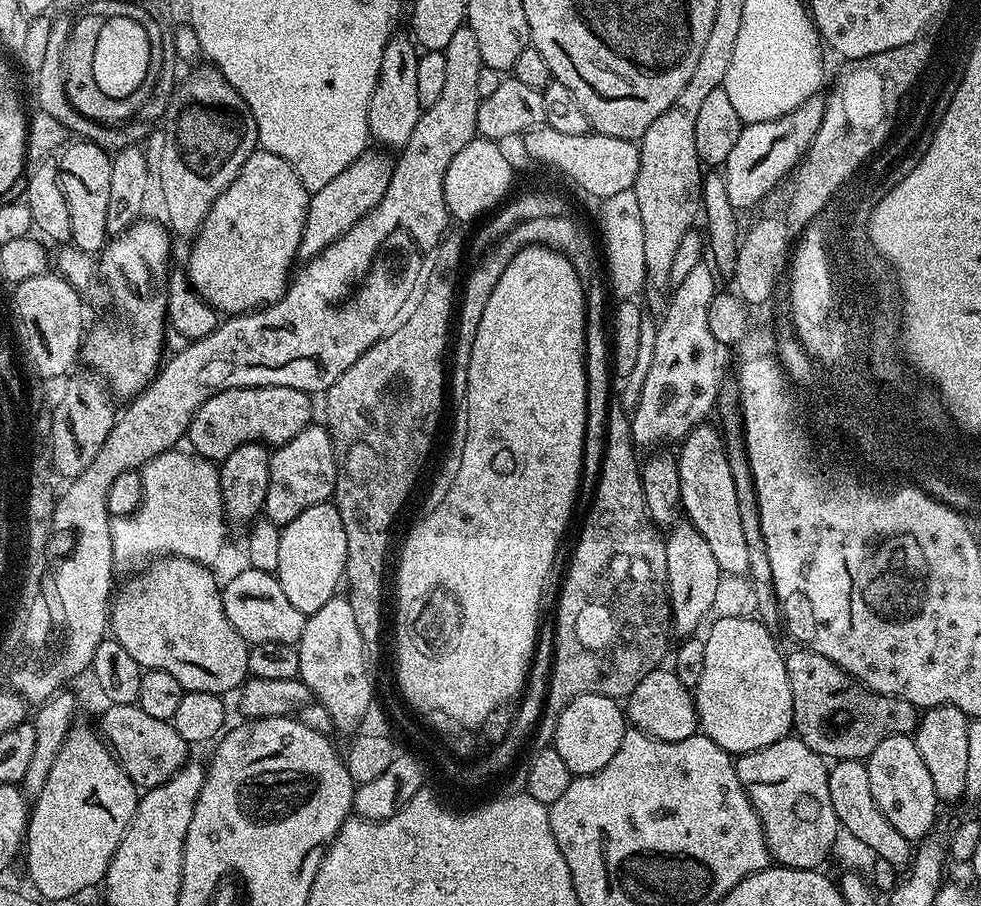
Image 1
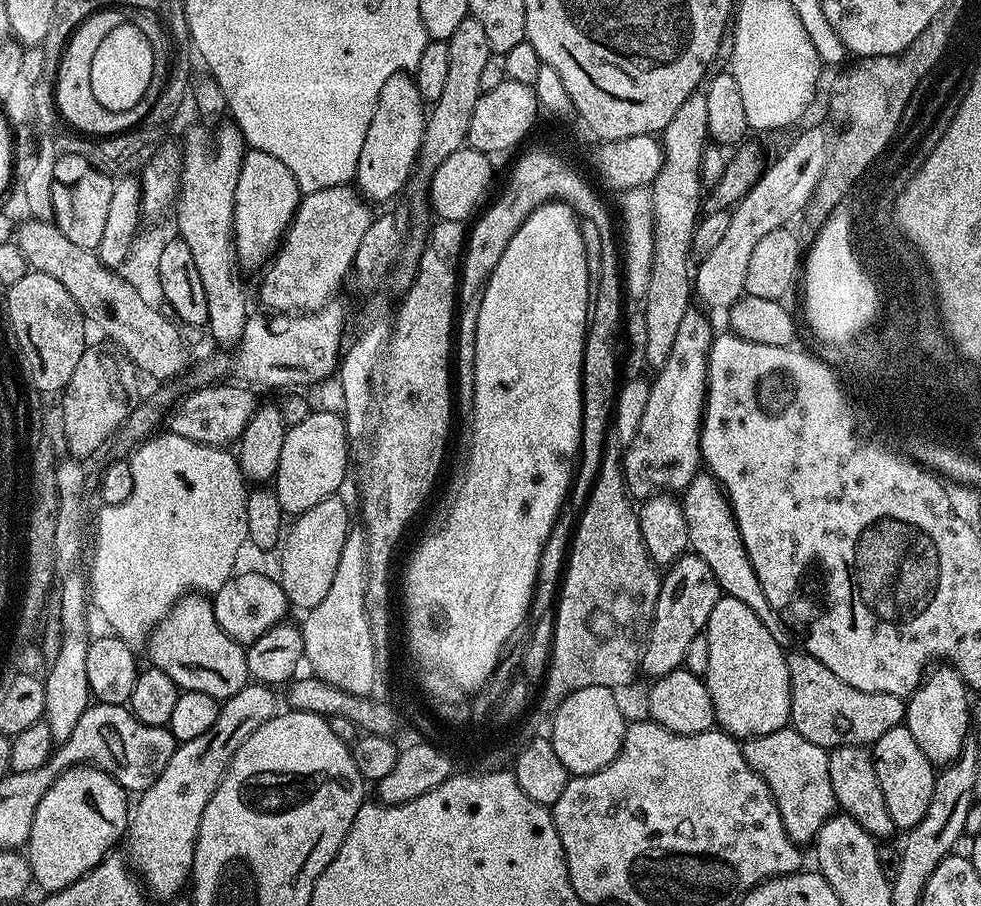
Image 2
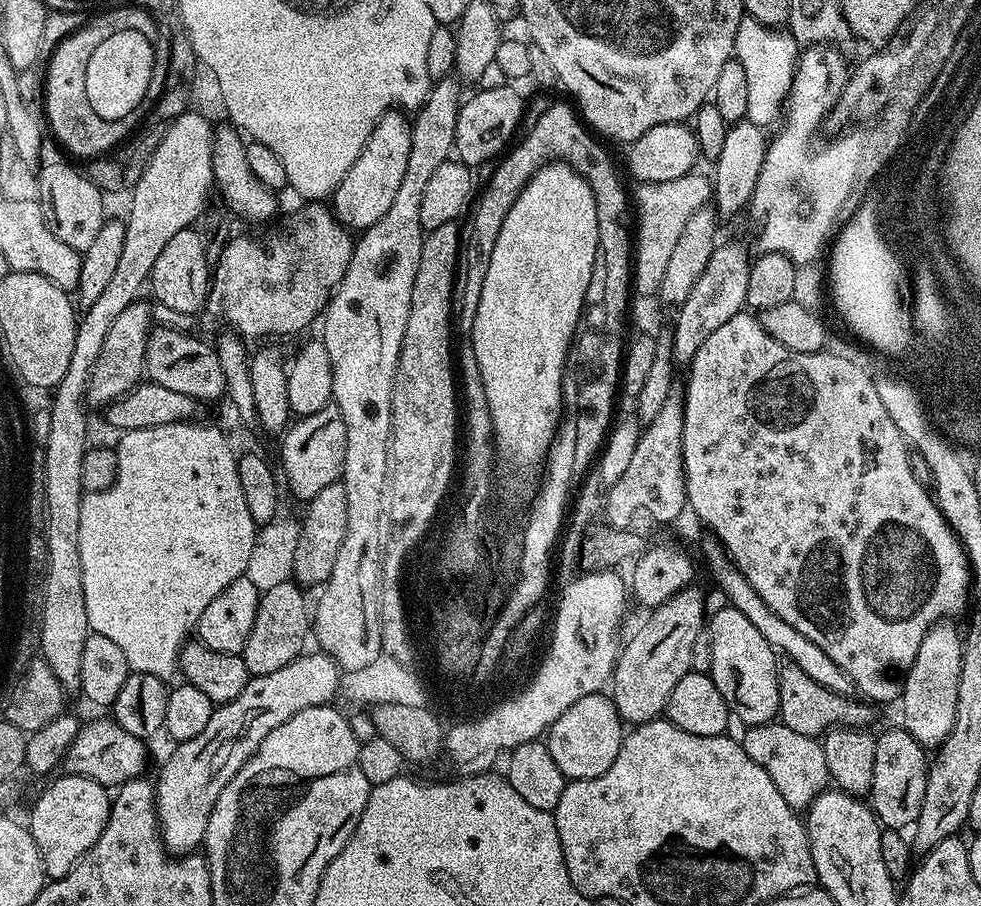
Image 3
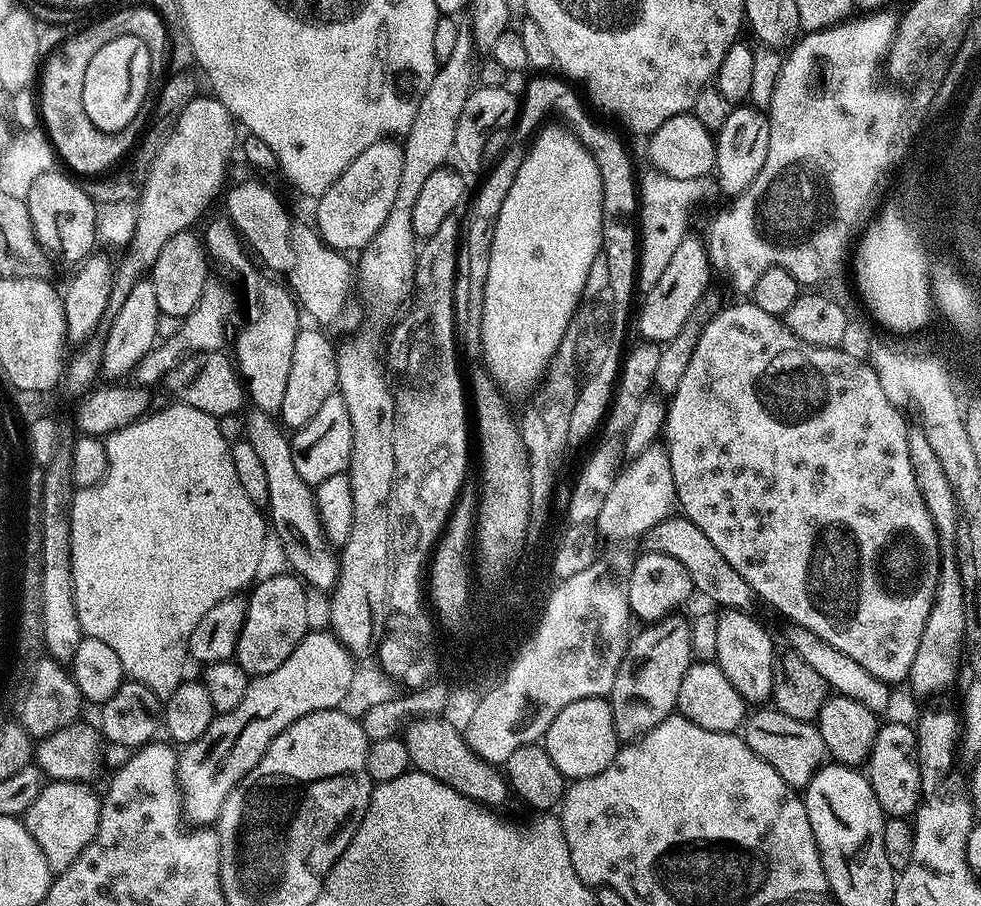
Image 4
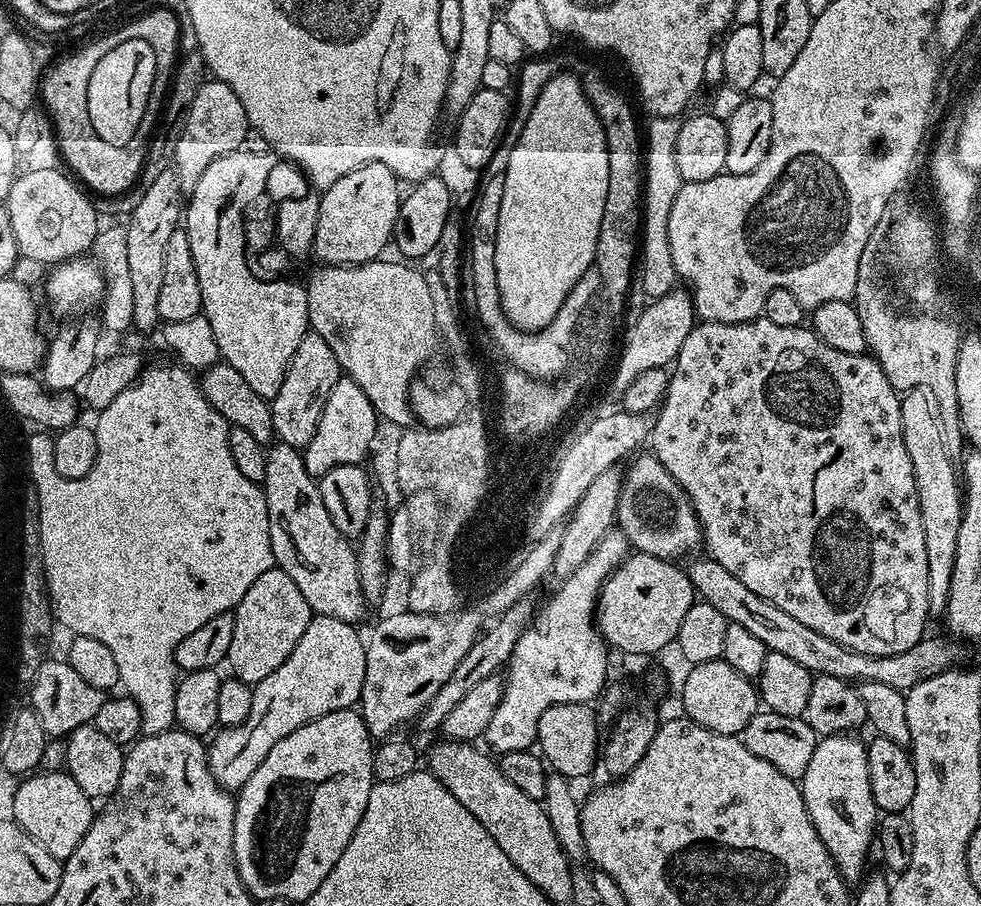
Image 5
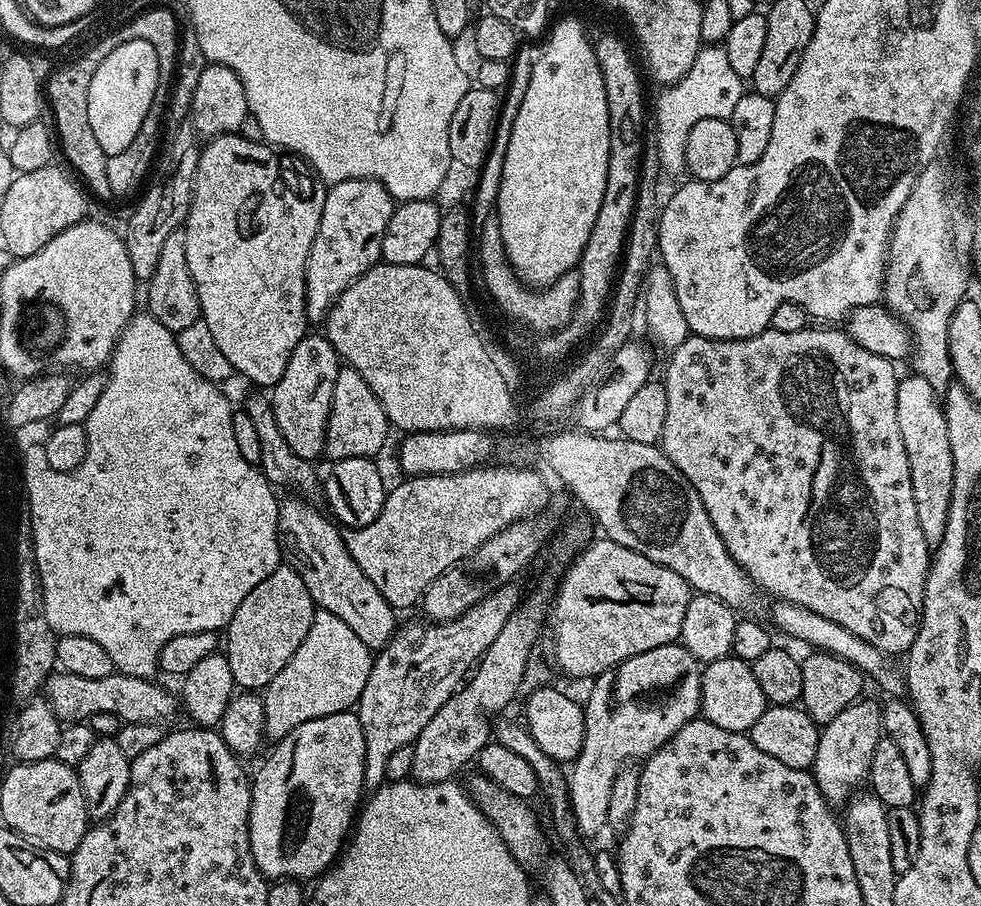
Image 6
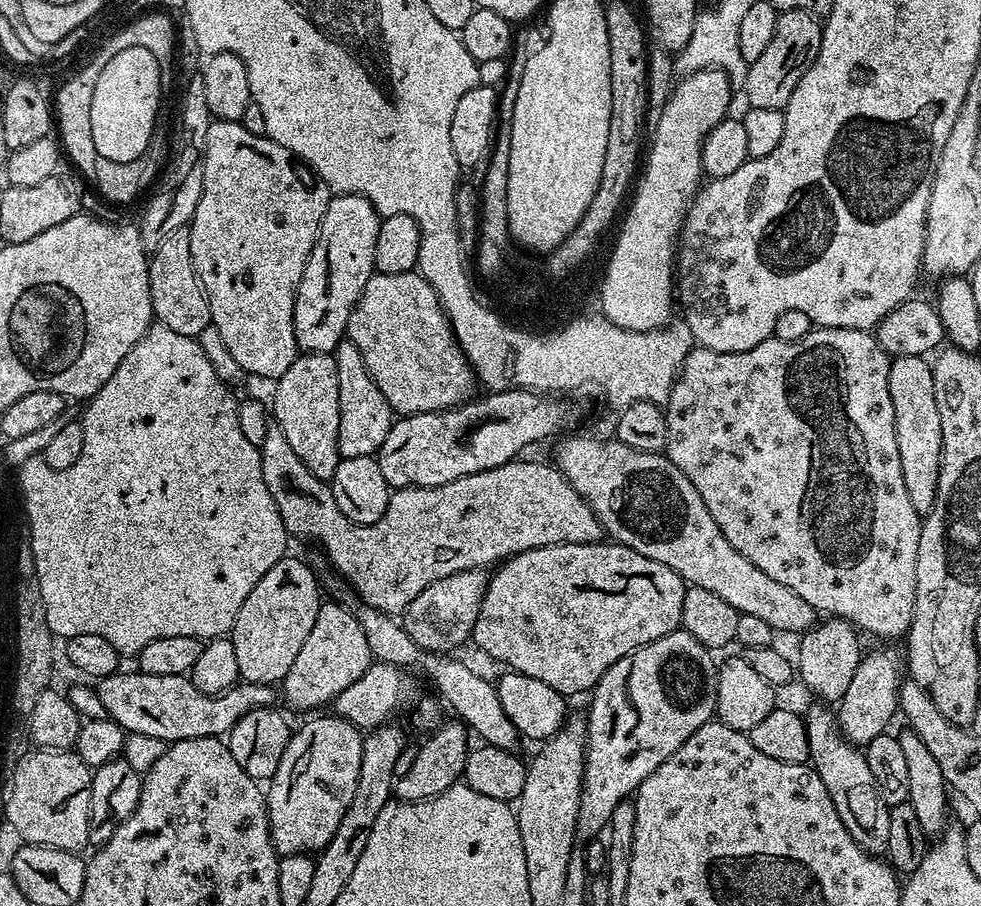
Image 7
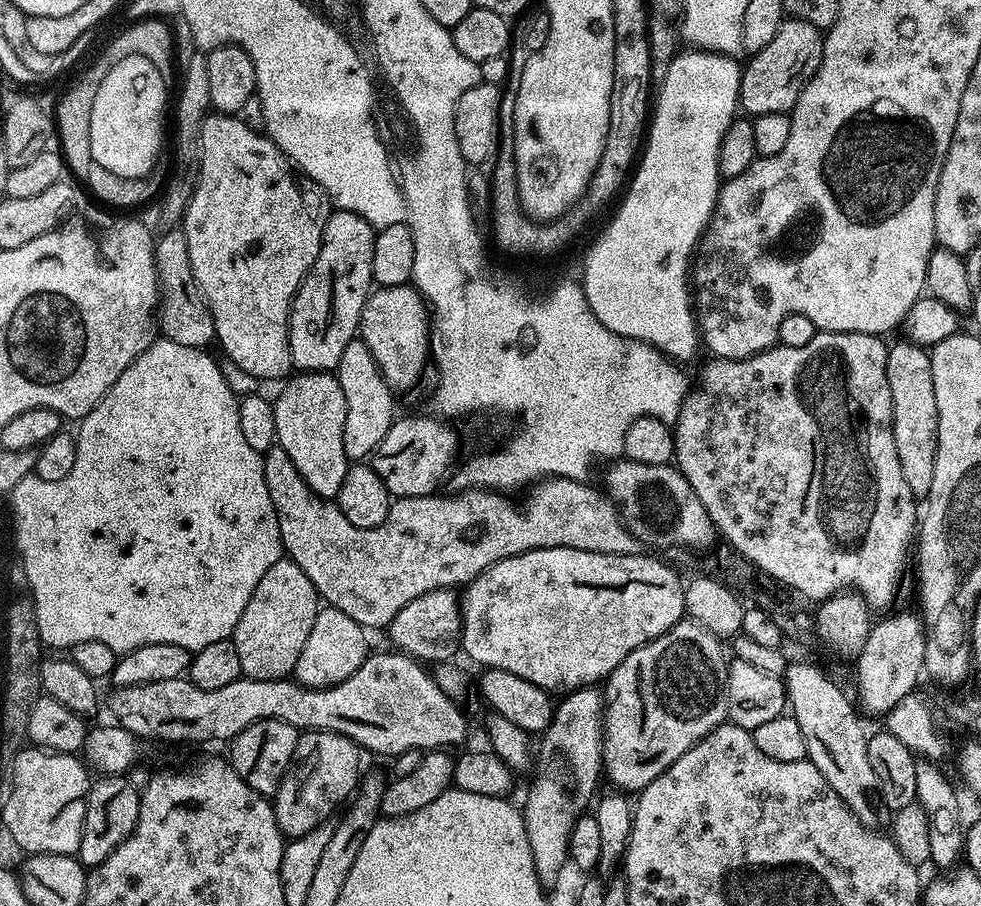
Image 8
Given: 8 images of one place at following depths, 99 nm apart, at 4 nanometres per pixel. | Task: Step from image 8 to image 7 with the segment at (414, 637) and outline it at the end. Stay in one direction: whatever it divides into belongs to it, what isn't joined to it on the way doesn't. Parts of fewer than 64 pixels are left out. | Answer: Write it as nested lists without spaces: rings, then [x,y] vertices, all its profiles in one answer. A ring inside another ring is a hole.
[[[483,568],[462,570],[458,574],[446,574],[438,582],[430,582],[414,602],[402,613],[403,628],[422,650],[452,654],[459,644],[468,644],[474,622],[478,622],[478,610],[486,594],[489,573]]]

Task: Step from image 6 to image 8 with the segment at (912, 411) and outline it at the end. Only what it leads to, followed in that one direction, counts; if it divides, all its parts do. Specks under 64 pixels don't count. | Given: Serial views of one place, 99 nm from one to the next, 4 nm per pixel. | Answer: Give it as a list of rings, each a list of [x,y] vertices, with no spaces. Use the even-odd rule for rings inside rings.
[[[901,339],[901,344],[892,344],[886,358],[886,382],[890,382],[890,398],[892,399],[892,429],[894,430],[894,446],[898,449],[898,463],[902,465],[902,474],[906,478],[906,486],[910,486],[913,497],[927,497],[930,482],[934,478],[934,458],[938,442],[938,402],[934,398],[934,374],[930,374],[930,352],[927,347]]]

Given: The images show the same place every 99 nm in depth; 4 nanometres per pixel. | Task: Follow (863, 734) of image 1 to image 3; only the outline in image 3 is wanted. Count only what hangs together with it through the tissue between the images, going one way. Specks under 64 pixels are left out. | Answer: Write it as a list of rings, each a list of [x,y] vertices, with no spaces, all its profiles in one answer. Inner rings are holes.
[[[791,662],[779,665],[778,698],[780,699],[779,723],[790,726],[790,730],[798,730],[798,734],[820,738],[829,728],[840,725],[853,728],[871,725],[873,708],[871,703],[852,696],[839,696],[837,692],[826,690],[826,686],[818,686],[814,678],[808,677],[797,664]]]

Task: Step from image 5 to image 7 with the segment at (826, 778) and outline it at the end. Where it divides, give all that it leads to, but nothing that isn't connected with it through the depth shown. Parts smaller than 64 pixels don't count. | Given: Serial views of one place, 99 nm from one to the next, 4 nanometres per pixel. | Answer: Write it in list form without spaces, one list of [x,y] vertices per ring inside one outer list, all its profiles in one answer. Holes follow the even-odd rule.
[[[876,648],[861,659],[846,694],[838,701],[840,732],[851,744],[866,746],[874,738],[885,735],[888,723],[898,712],[900,681],[906,664],[892,648]]]

